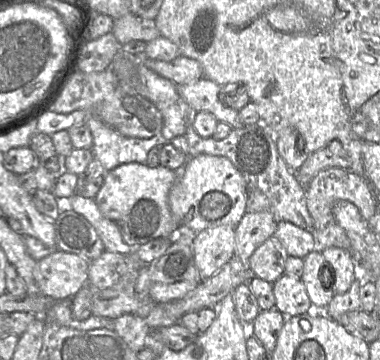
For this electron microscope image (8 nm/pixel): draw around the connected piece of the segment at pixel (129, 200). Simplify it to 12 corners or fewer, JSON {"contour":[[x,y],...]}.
{"contour":[[126,163],[94,198],[136,249],[174,238],[178,173]]}

